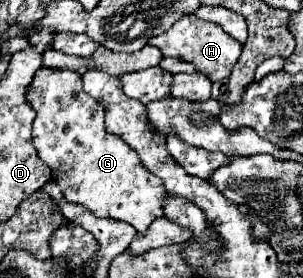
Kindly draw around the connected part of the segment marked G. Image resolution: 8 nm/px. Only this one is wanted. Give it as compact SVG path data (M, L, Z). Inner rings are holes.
M40 68L26 90L26 102L36 110L32 142L38 150L38 156L52 168L52 180L60 186L64 200L82 204L96 216L110 216L116 220L130 222L140 234L154 222L154 218L164 216L166 204L166 190L162 180L150 174L138 154L118 136L106 132L104 128L104 110L102 106L82 90L82 76L74 70L54 70L54 68Z

